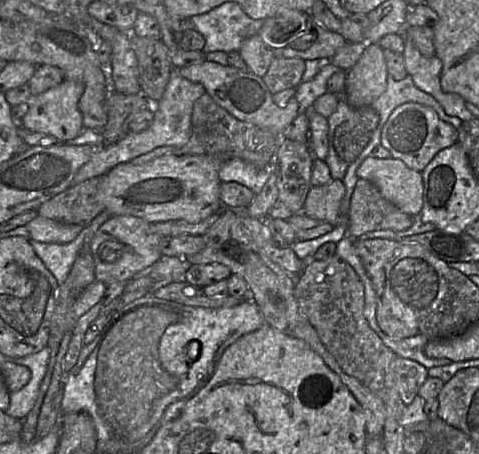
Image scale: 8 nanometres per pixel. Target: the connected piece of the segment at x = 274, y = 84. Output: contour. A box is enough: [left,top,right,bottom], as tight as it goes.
[262,58,305,95]

